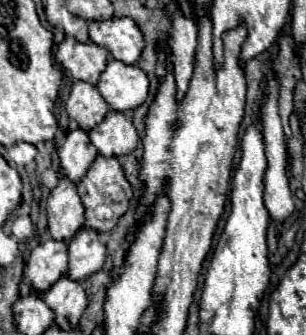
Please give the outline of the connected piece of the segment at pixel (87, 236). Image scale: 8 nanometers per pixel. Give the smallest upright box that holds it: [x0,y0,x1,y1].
[68,226,106,280]

